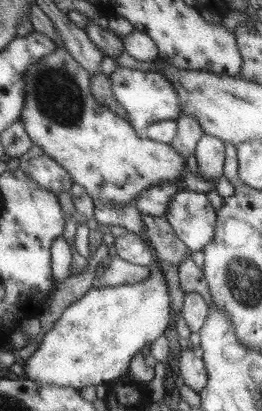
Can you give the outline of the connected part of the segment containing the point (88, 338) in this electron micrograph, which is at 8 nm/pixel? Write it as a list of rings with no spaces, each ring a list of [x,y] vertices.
[[[159,263],[150,267],[150,276],[143,282],[117,286],[91,287],[87,294],[72,302],[43,336],[43,342],[34,346],[34,354],[23,362],[24,378],[39,385],[71,387],[80,391],[87,386],[109,384],[123,377],[130,368],[131,359],[141,352],[147,343],[158,340],[169,324],[170,294],[167,293],[165,277],[158,269]]]

